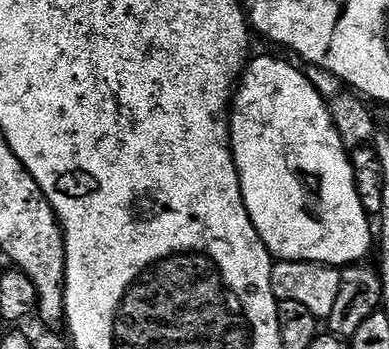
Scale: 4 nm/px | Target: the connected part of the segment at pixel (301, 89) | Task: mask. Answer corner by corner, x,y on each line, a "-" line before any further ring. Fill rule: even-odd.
259,57
244,68
243,76
237,82
230,106
229,124
231,126
231,153
235,156
235,166
239,168
239,182
243,188
243,202
251,216
253,227
261,235
265,247
272,258
280,261
314,261
316,265
334,265
346,267
362,262
367,252
373,249
373,225
367,222
367,213
363,210
363,201
359,198
359,189
355,186
355,169
351,166
348,150
333,127
333,119
328,102
323,101
315,85
299,69
294,69
287,61
278,61
275,57

